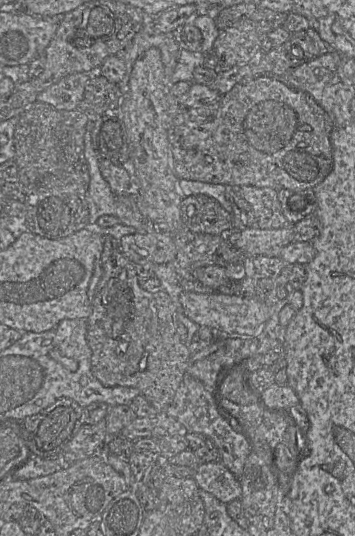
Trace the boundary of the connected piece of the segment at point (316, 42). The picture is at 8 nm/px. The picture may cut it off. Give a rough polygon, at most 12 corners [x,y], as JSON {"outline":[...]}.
{"outline":[[313,28],[292,33],[295,67],[330,51]]}

